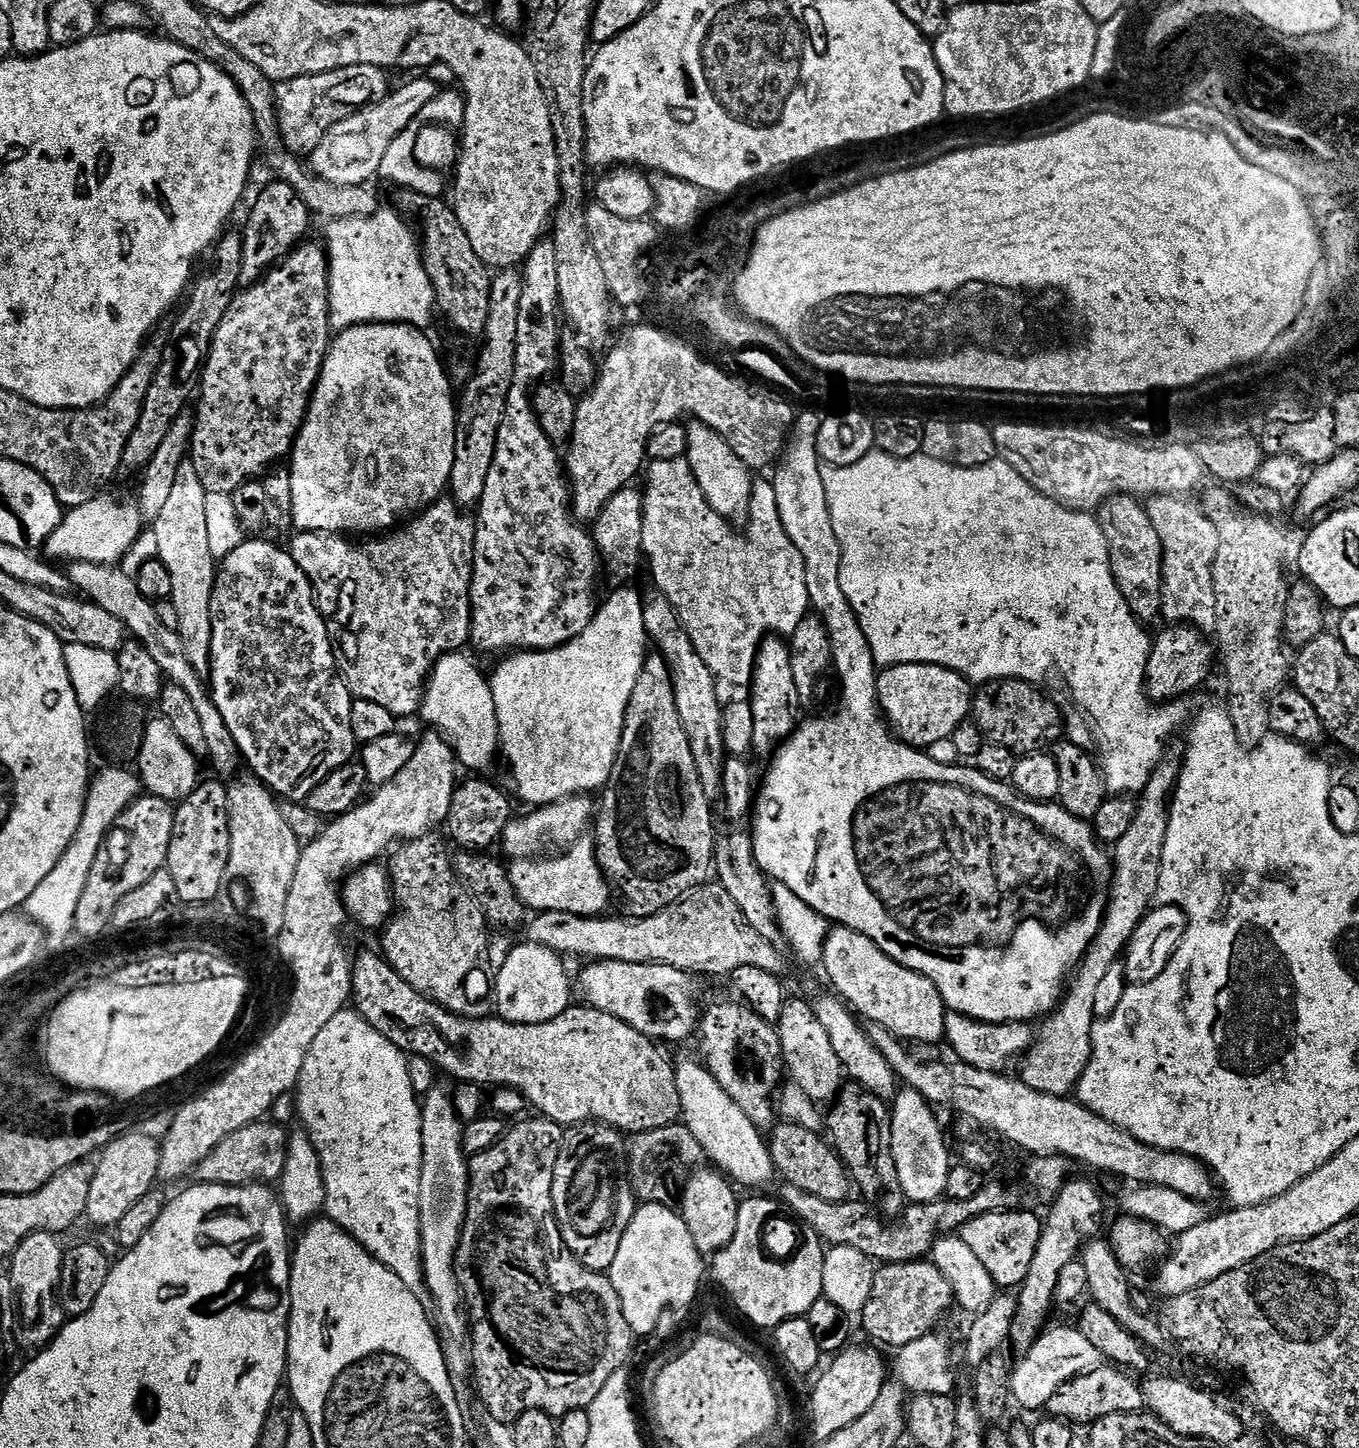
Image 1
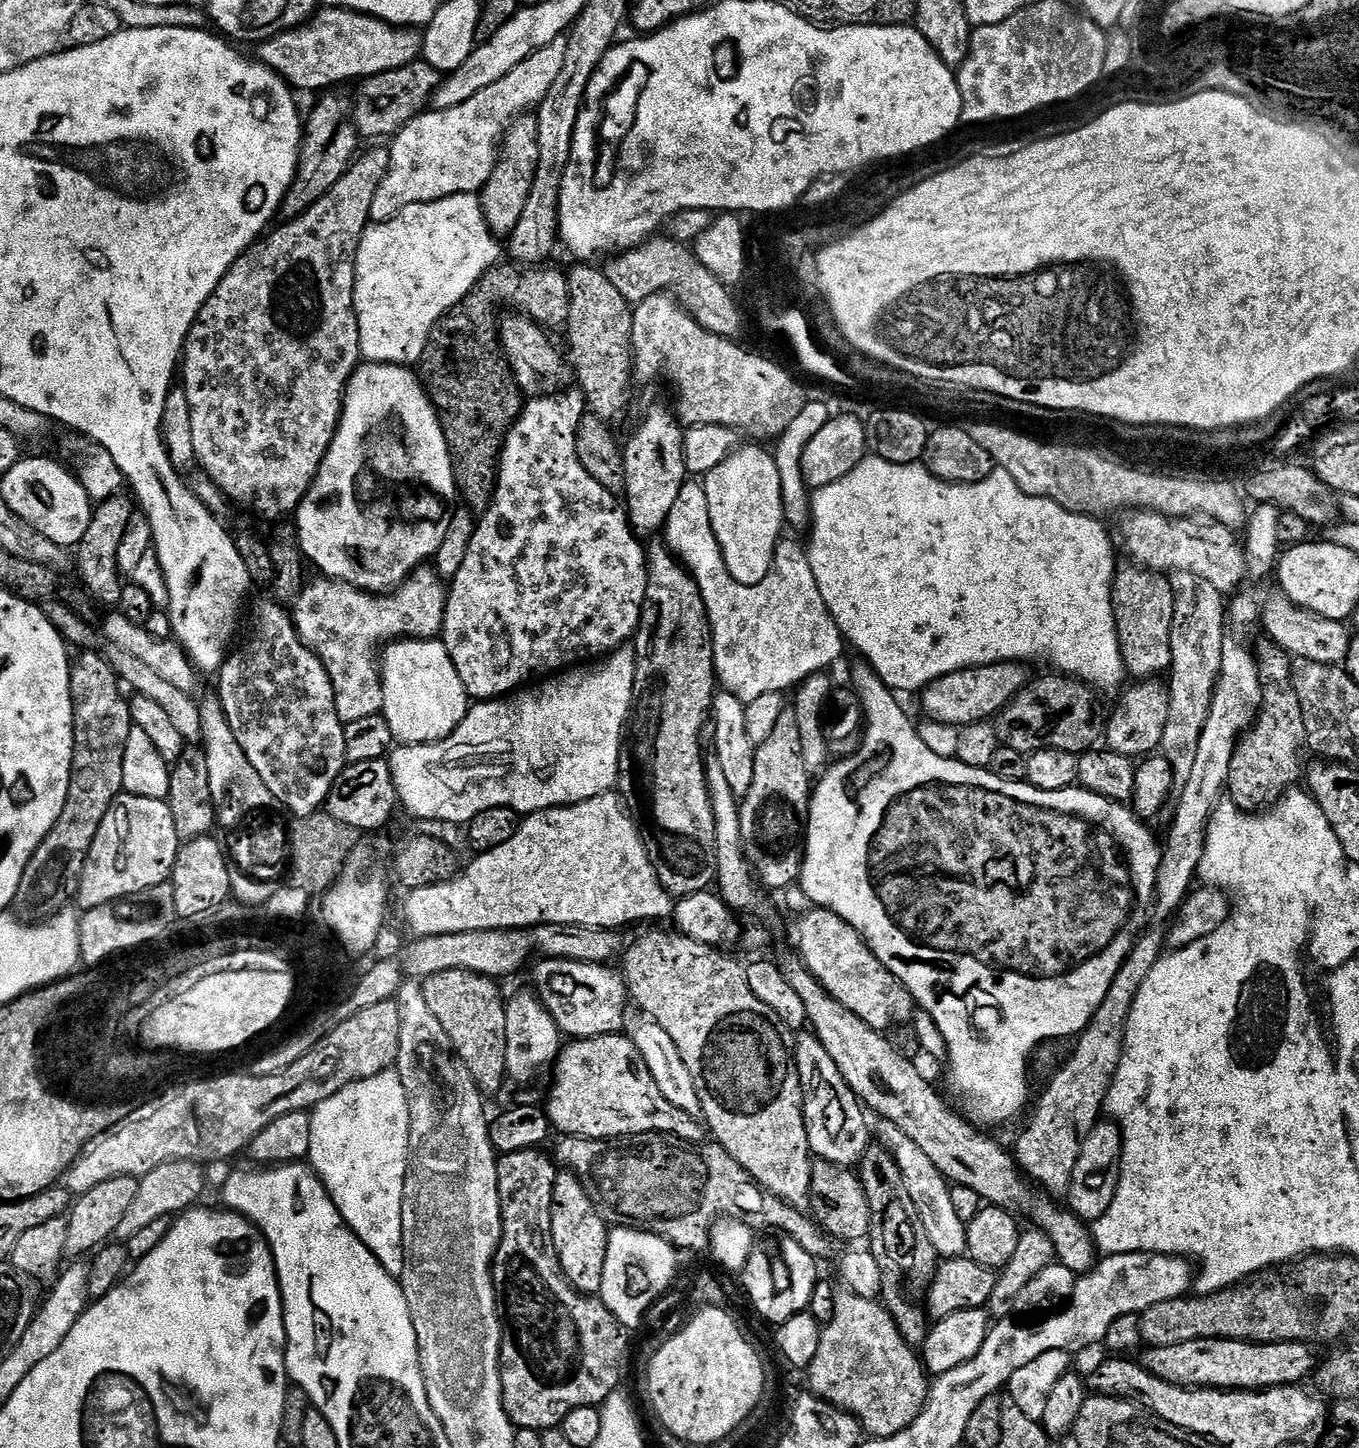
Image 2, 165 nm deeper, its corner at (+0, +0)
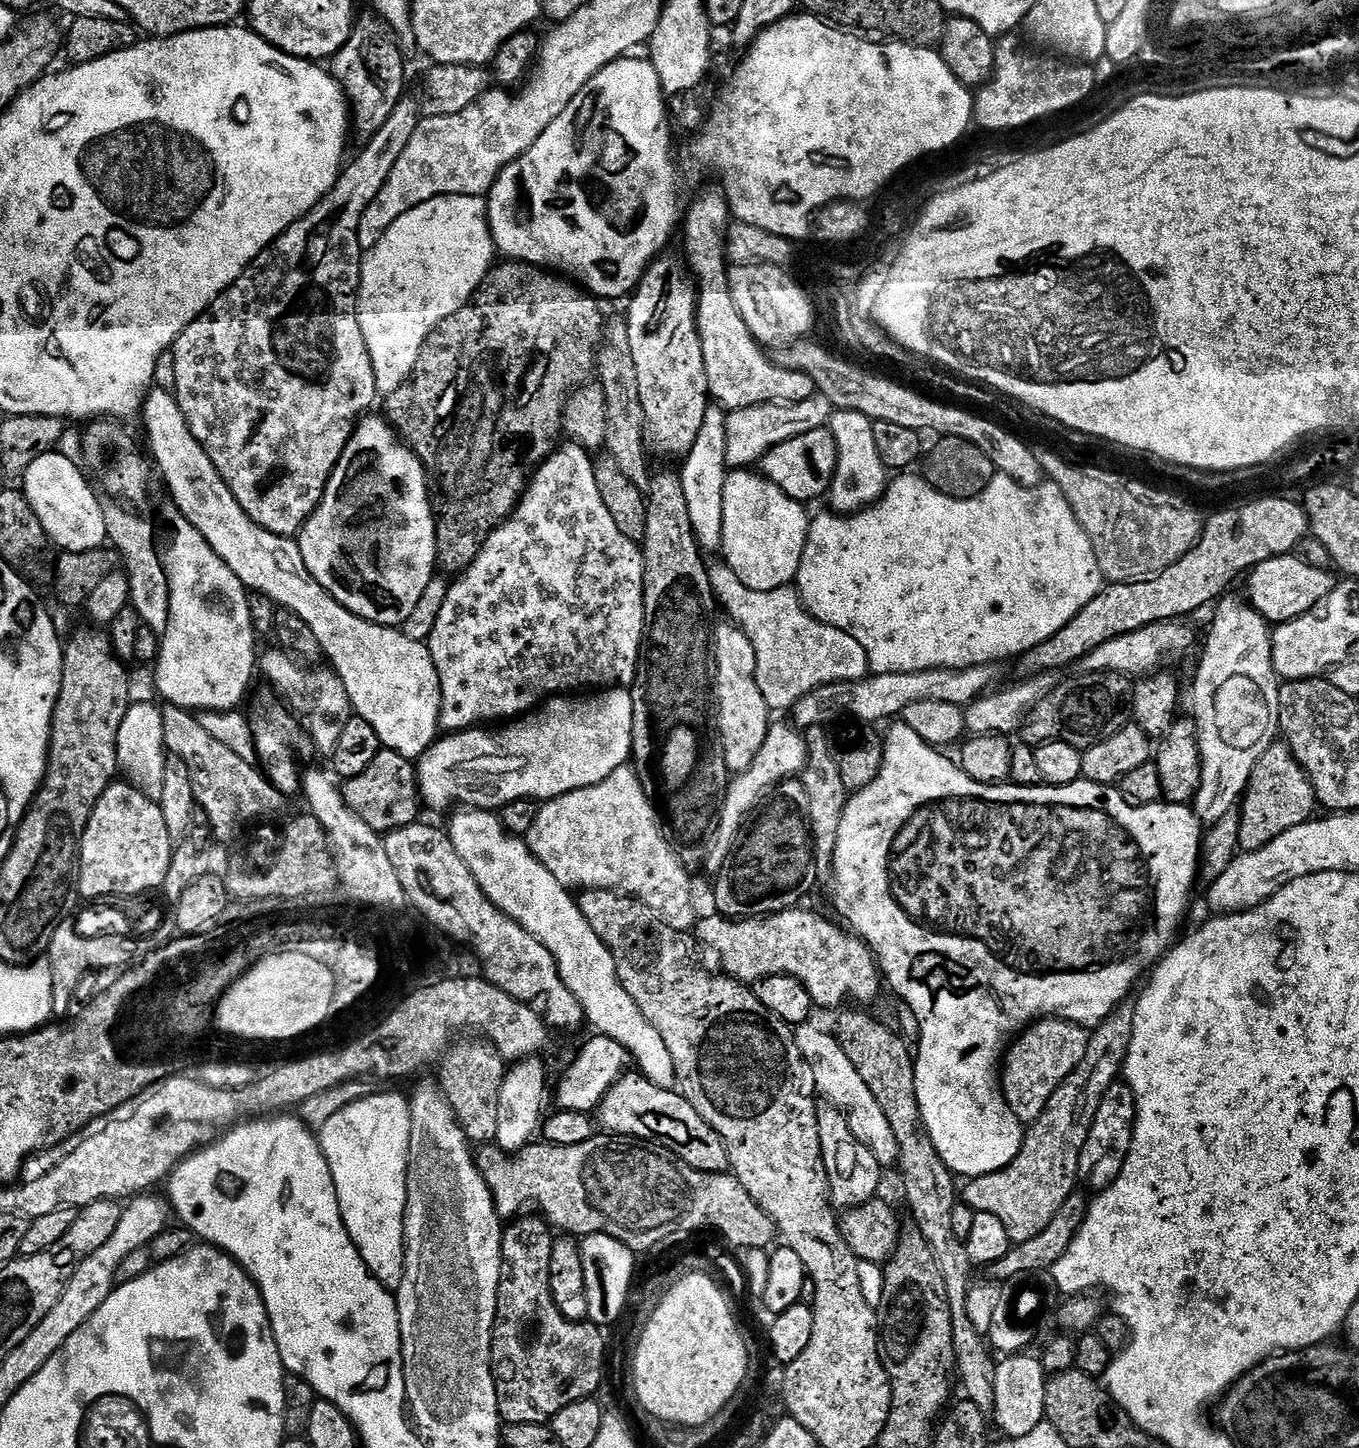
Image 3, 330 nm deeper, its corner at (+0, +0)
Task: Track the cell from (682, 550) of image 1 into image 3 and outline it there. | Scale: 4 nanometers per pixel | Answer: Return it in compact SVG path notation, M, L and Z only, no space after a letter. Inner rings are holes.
M721 566L721 568L713 567L710 575L712 578L712 591L715 599L718 601L718 604L718 599L720 599L721 606L728 611L727 619L731 621L731 623L735 624L737 628L741 628L741 630L746 634L746 638L750 638L750 642L754 646L754 654L756 655L756 681L762 690L762 698L766 698L769 709L771 709L773 713L784 712L787 708L788 711L795 709L796 704L801 700L801 698L803 698L803 696L810 694L814 690L818 690L827 684L851 684L852 681L865 679L865 677L869 675L870 669L868 666L868 655L862 645L854 638L850 638L850 634L846 634L842 630L838 630L829 624L824 624L820 620L815 620L813 616L809 614L807 608L805 608L804 601L801 600L800 593L795 587L789 586L787 588L779 588L773 592L750 590L745 584L743 584L742 581L740 581L739 578L735 576L732 569L727 566Z

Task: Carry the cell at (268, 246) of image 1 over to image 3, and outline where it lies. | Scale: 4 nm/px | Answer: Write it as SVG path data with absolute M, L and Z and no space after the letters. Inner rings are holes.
M364 10L355 17L355 24L349 40L330 60L332 77L340 83L340 89L350 101L350 116L354 121L355 131L357 128L364 138L373 136L384 125L386 118L390 118L394 106L398 106L398 102L405 99L404 56L406 56L405 49L400 47L399 39L392 31L392 27L384 23L375 12Z

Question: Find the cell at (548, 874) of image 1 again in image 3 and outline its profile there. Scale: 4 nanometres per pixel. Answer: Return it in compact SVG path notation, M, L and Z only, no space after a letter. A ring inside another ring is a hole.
M625 766L614 770L600 784L589 788L579 788L554 799L541 803L537 818L526 835L530 851L562 882L569 890L587 890L590 888L611 888L634 896L646 906L650 906L664 917L664 921L675 932L691 933L698 924L696 904L692 901L692 880L687 868L680 860L679 851L673 841L664 837L664 828L660 825L660 816L648 797L649 789L640 778L635 767Z

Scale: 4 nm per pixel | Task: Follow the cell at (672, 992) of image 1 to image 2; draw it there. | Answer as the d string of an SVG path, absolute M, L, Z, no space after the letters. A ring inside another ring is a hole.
M547 958L537 959L531 968L532 980L536 983L535 995L539 996L565 1037L585 1040L591 1036L610 1036L623 1029L620 1027L624 1024L626 989L619 971L611 972L604 964Z

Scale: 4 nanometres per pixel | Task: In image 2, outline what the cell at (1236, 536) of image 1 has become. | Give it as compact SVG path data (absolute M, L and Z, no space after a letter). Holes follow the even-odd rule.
M1264 642L1261 648L1255 649L1257 670L1261 680L1261 706L1252 725L1237 740L1230 762L1227 795L1232 803L1237 804L1243 812L1249 814L1259 813L1276 803L1285 792L1293 787L1296 779L1301 779L1302 764L1300 768L1300 747L1305 747L1304 719L1302 706L1298 702L1298 694L1294 690L1292 681L1293 657L1289 656L1283 648L1271 642Z

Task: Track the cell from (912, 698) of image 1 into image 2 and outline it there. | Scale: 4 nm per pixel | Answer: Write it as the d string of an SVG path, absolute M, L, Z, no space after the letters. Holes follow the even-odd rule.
M1002 660L998 664L981 664L979 668L963 668L960 672L946 674L923 689L919 697L923 715L929 720L957 726L979 720L991 721L1030 683L1030 675L1024 668L1027 667L1015 660Z

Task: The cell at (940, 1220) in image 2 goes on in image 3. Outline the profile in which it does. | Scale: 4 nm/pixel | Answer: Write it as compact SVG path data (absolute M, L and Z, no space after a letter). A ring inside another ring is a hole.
M812 1022L801 1024L795 1029L795 1034L806 1062L814 1070L817 1093L821 1097L824 1095L829 1100L827 1103L833 1109L839 1109L847 1116L849 1130L857 1144L868 1148L869 1153L883 1166L895 1165L900 1159L900 1151L898 1150L898 1138L894 1136L894 1130L890 1126L890 1118L886 1118L882 1106L878 1104L878 1098L874 1098L874 1094L870 1094L870 1086L866 1086L866 1082L862 1082L862 1074L858 1074L854 1062L850 1062L850 1058L846 1058L846 1050L842 1050L842 1046L835 1035L831 1031L823 1032L822 1029L815 1028L814 1025L815 1023Z

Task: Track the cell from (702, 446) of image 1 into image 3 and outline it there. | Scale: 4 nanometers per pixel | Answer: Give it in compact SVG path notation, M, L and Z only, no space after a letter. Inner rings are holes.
M732 470L728 473L726 486L722 490L722 553L728 559L725 560L727 567L746 587L759 592L773 592L789 587L800 575L802 554L808 541L810 515L801 501L787 496L764 475L756 473L755 476L754 473L752 470Z

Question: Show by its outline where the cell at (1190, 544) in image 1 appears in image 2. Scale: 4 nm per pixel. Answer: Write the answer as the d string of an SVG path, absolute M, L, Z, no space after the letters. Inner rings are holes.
M1173 572L1170 579L1172 581L1172 589L1174 590L1174 622L1172 623L1172 633L1170 634L1170 650L1172 651L1170 677L1172 676L1172 681L1167 681L1166 684L1168 697L1170 698L1170 714L1166 718L1166 730L1162 734L1160 748L1162 749L1162 755L1168 759L1172 767L1173 785L1183 786L1186 784L1187 779L1190 778L1190 772L1194 767L1194 760L1198 753L1199 738L1202 736L1203 727L1206 726L1206 720L1211 712L1212 695L1215 694L1216 682L1220 676L1223 640L1226 633L1226 596L1225 593L1219 592L1214 586L1210 586L1210 582L1206 582L1206 578L1198 578L1189 572Z

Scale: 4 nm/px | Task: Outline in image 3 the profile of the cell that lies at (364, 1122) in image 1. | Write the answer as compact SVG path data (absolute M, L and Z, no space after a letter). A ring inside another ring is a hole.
M380 1092L377 1096L375 1094L364 1096L358 1102L346 1106L346 1110L338 1110L338 1114L334 1114L334 1118L330 1118L330 1122L326 1122L326 1126L322 1126L318 1130L320 1148L324 1151L324 1157L327 1158L328 1165L330 1166L330 1174L334 1178L342 1222L346 1226L346 1230L350 1234L350 1238L354 1242L358 1254L362 1254L366 1266L371 1270L372 1277L382 1287L389 1290L399 1288L404 1277L404 1215L406 1214L406 1194L408 1193L408 1160L410 1158L410 1150L412 1149L411 1134L412 1119L410 1118L410 1110L408 1109L408 1100L405 1097L400 1097L396 1092Z

